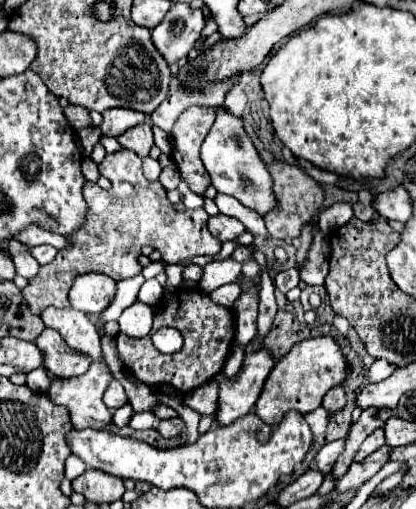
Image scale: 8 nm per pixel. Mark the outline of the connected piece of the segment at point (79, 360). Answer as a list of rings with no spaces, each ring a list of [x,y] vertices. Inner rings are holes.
[[[46,328],[44,334],[36,338],[36,346],[44,350],[44,366],[50,370],[50,374],[60,378],[80,376],[92,364],[92,358],[88,358],[88,354],[72,350],[52,328]]]

